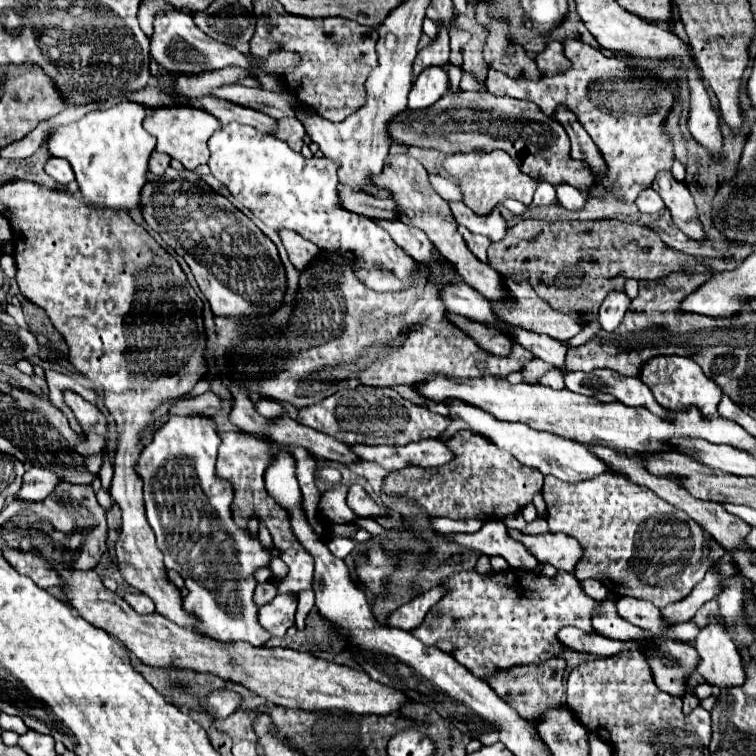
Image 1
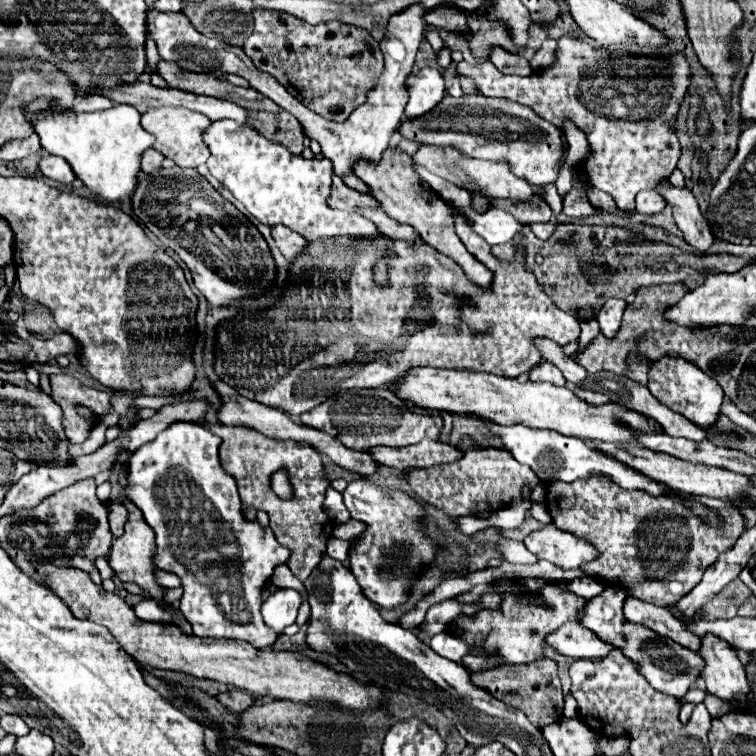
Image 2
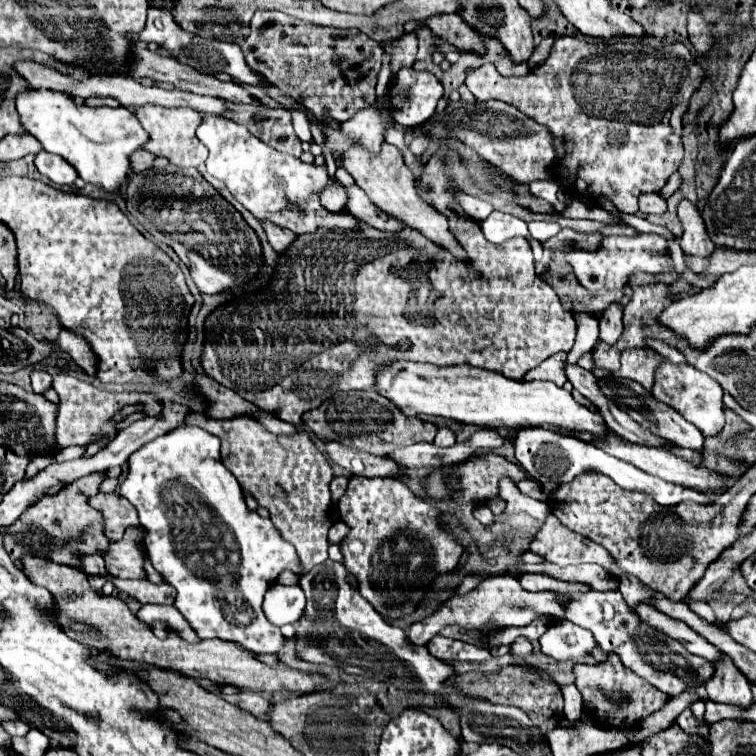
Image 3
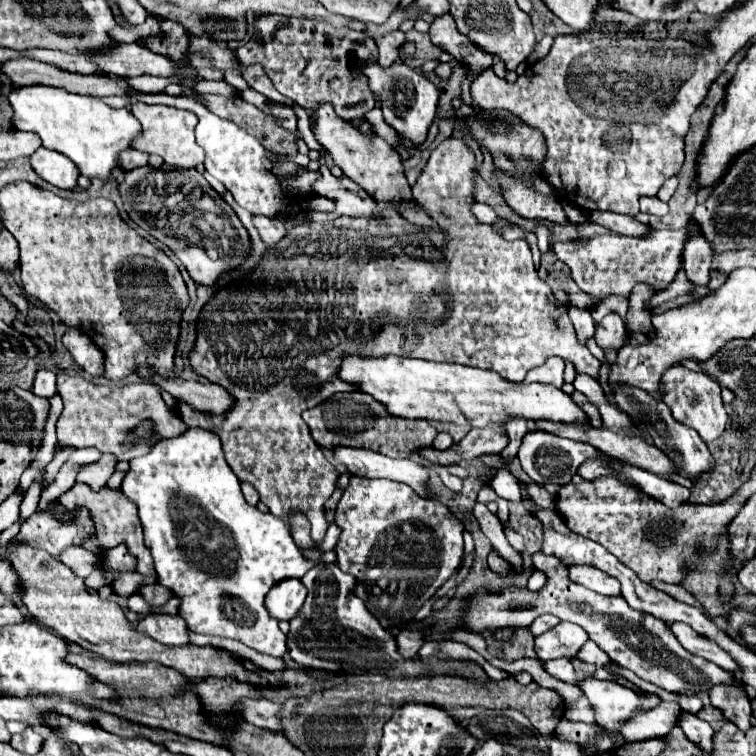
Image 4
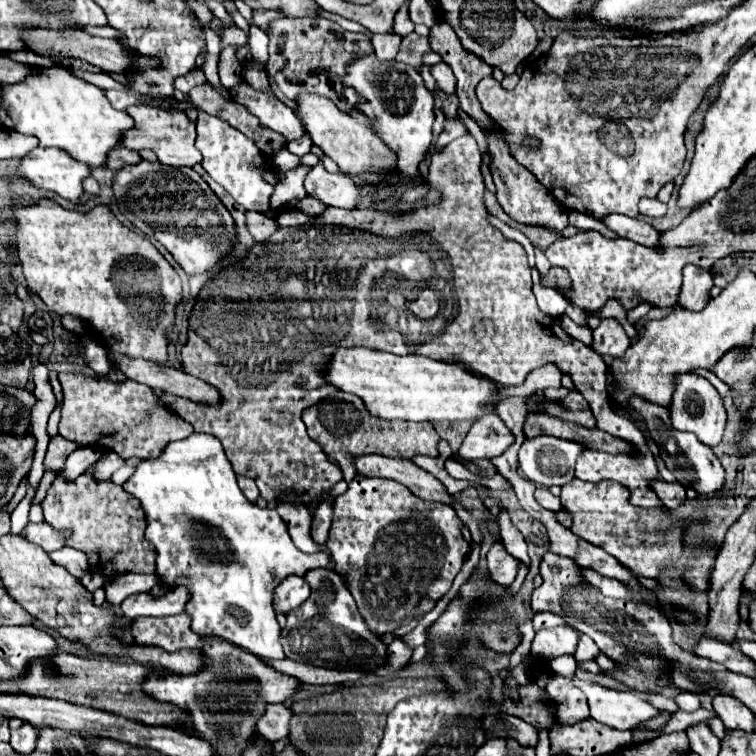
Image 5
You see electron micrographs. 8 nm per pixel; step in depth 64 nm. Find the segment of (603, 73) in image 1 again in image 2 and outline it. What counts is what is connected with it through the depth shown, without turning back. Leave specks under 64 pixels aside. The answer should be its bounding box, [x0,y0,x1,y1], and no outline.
[456,36,692,212]

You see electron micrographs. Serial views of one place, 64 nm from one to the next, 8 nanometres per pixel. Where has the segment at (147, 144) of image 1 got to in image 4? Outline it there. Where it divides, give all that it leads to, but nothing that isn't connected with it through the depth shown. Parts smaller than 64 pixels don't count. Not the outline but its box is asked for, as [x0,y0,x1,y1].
[8,84,140,178]

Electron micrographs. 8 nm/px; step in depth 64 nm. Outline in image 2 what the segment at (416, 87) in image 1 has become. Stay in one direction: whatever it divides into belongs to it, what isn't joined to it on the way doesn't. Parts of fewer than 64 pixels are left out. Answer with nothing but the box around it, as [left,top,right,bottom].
[406,68,444,118]

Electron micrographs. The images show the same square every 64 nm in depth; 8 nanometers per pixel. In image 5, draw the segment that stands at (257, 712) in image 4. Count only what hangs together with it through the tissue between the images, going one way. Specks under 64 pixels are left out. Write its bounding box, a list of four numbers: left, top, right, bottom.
[258,704,294,742]

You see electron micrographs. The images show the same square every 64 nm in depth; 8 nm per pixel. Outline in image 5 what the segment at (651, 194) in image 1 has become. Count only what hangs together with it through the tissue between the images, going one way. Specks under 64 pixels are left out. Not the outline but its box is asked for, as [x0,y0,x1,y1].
[638,198,666,218]

